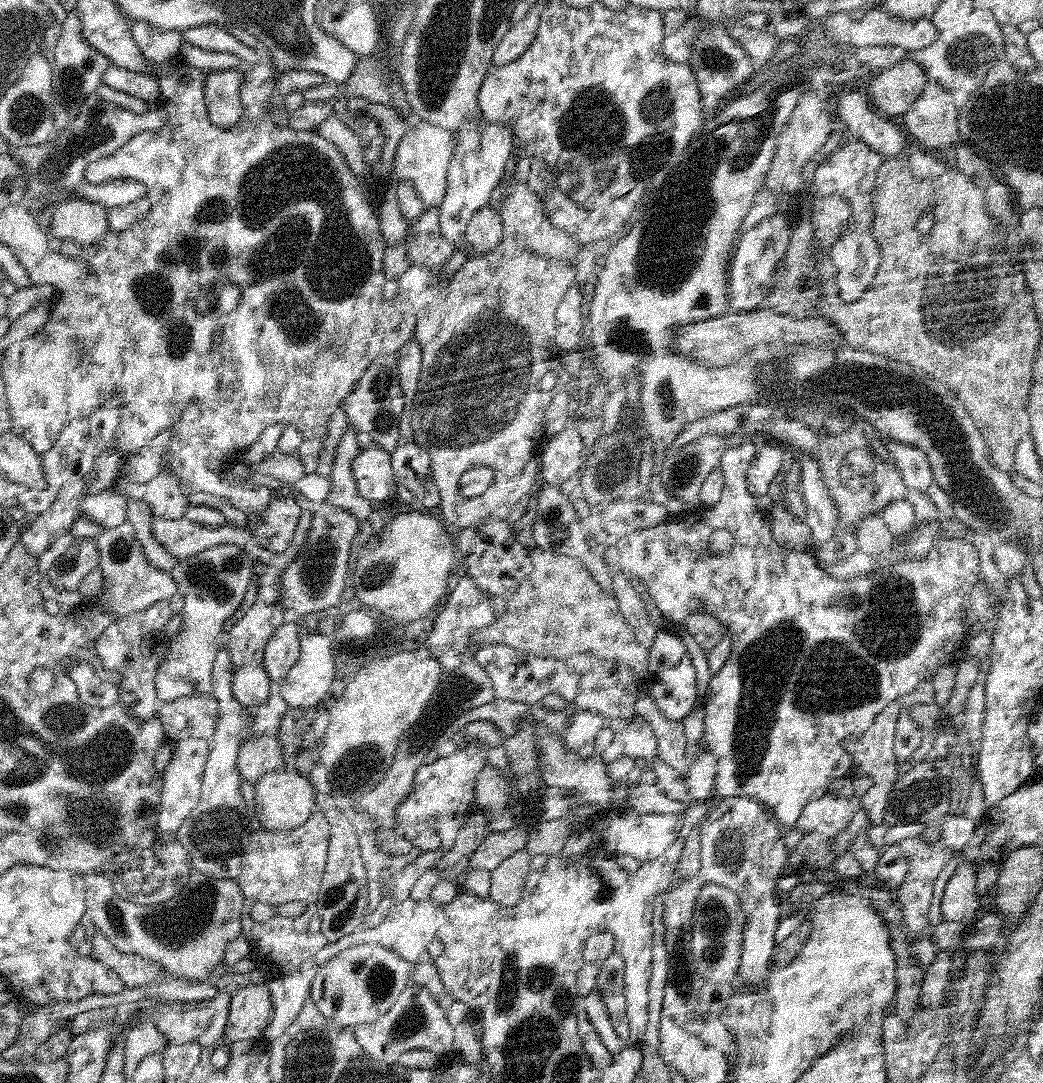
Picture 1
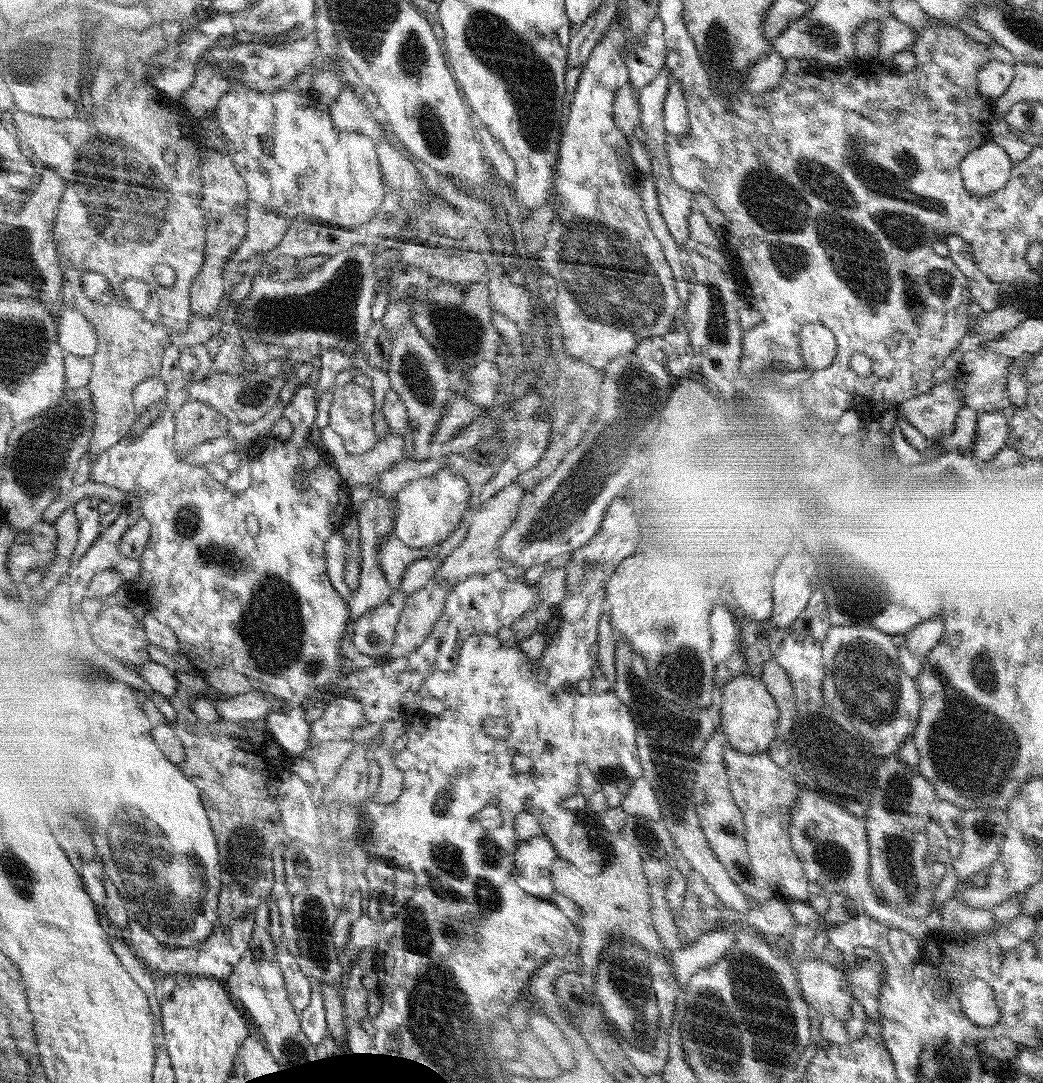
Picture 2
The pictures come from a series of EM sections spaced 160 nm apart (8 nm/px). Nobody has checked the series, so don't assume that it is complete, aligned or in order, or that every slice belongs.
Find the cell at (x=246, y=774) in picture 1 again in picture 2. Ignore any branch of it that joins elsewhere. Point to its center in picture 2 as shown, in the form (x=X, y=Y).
(x=775, y=677)

